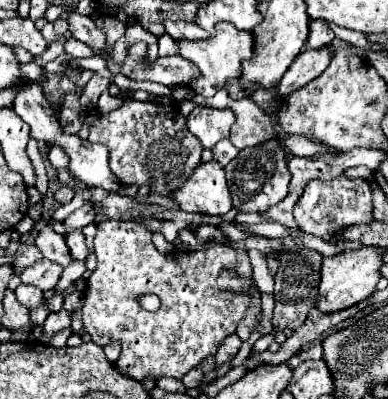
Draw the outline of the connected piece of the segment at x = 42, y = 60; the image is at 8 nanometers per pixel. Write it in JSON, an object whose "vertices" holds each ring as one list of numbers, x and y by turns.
{"vertices":[[56,41,51,43,42,55,34,57,34,62,44,68,49,61,57,58,62,53,64,53,64,44]]}

